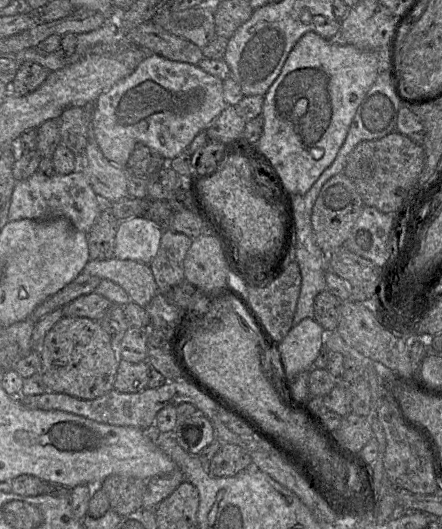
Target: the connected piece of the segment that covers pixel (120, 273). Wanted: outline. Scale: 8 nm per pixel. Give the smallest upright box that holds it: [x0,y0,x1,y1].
[83,257,158,307]

